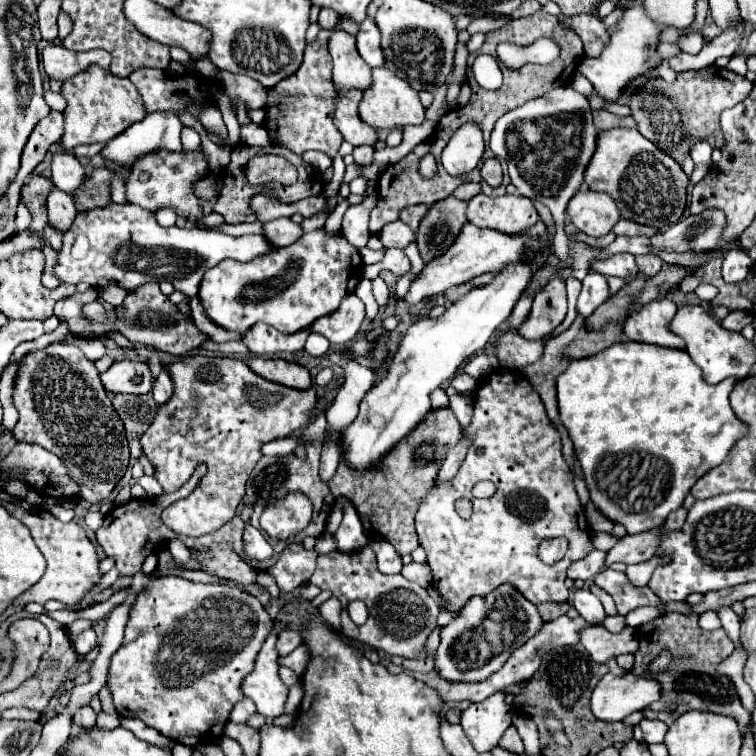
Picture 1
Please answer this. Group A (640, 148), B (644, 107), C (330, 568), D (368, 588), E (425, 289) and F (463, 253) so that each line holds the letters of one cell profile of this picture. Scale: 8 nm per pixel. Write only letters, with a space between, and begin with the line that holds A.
A
B
C D
E F

